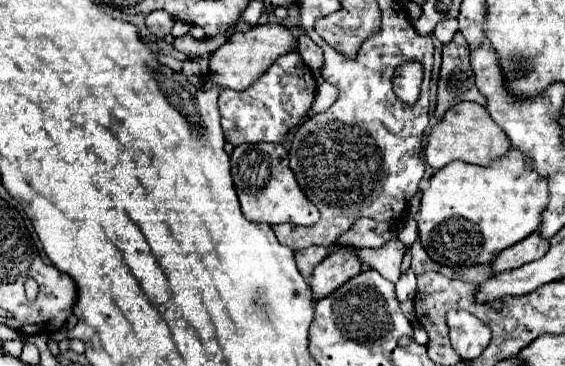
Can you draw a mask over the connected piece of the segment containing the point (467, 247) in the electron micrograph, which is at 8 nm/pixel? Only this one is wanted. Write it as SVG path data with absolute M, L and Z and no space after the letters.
M510 147L504 157L498 157L488 167L478 167L454 161L434 173L430 185L422 191L422 205L418 211L418 235L426 253L448 267L466 267L494 261L500 251L522 241L540 227L540 215L548 207L548 181L528 167L524 153Z

